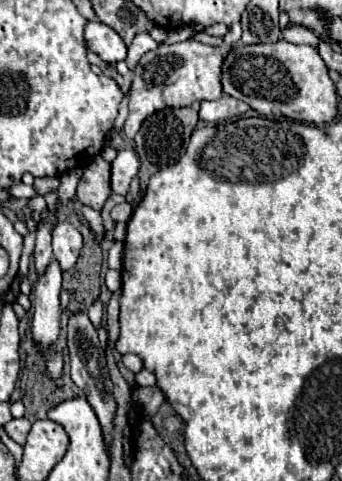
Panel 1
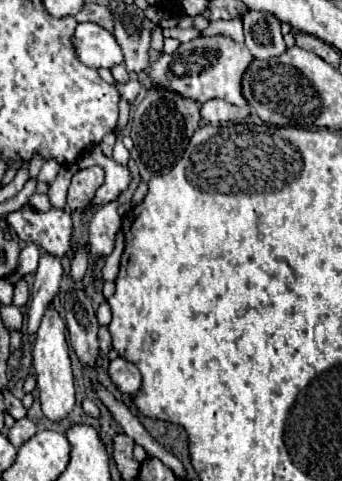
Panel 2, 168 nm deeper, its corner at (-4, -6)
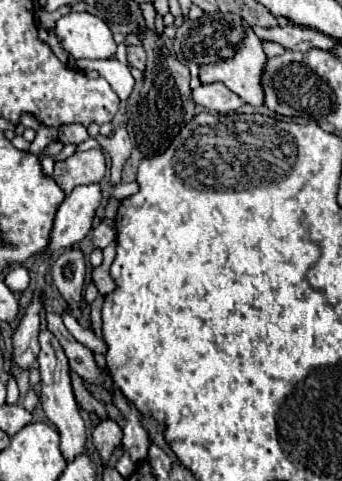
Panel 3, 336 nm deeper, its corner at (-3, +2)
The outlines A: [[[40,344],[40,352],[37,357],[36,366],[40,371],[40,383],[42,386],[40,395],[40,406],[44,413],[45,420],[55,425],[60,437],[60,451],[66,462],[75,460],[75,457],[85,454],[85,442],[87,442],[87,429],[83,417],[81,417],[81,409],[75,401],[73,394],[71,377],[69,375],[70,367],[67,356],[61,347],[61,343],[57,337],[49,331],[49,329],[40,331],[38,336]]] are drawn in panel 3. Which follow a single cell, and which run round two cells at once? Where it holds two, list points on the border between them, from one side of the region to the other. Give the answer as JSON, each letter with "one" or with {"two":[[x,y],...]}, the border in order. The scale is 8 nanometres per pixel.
{"A":"one"}

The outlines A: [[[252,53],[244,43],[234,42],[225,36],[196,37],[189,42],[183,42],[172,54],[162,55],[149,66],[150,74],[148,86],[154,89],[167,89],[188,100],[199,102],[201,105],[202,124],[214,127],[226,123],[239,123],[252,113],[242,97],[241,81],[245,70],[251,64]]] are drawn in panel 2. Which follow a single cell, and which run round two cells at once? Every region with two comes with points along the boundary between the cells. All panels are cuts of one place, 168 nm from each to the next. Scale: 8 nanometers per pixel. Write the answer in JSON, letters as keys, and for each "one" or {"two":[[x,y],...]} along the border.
{"A":{"two":[[201,105],[211,98],[224,99],[229,103],[240,106],[246,105]]}}

